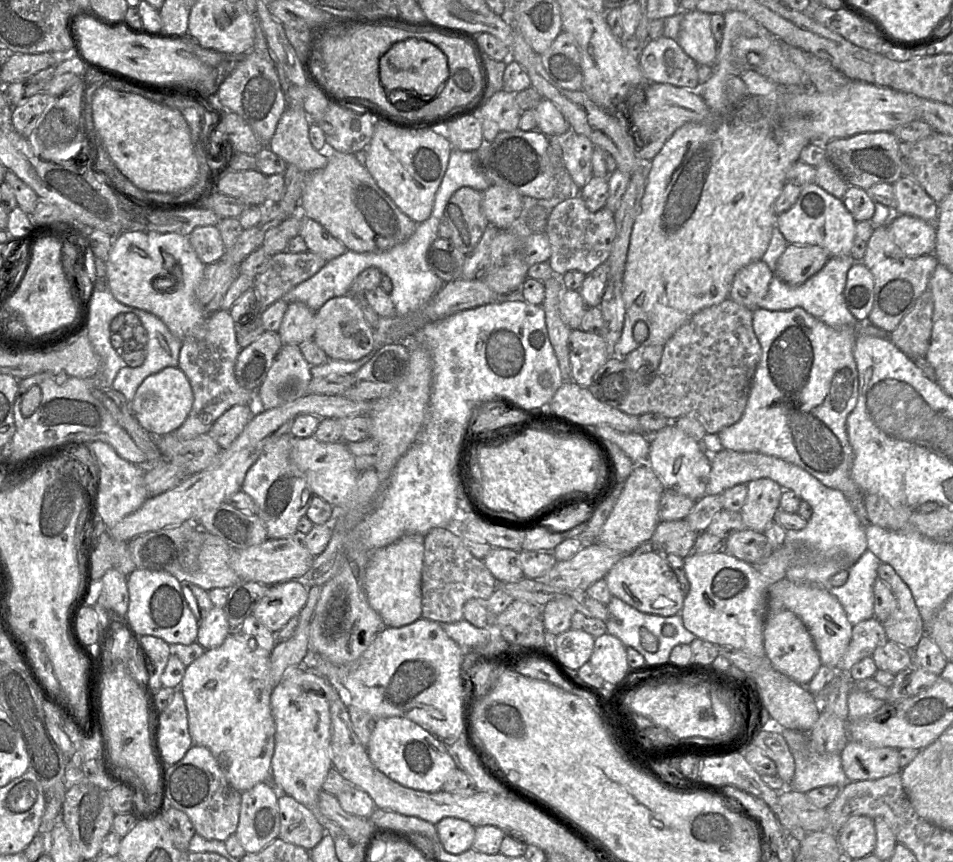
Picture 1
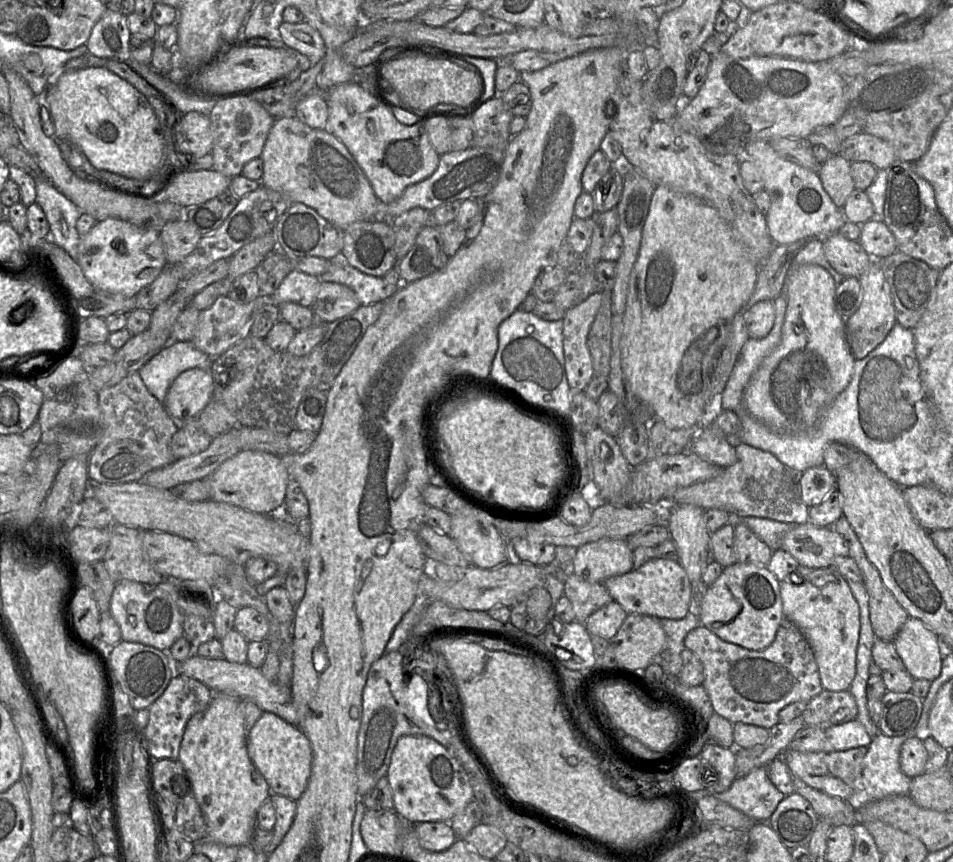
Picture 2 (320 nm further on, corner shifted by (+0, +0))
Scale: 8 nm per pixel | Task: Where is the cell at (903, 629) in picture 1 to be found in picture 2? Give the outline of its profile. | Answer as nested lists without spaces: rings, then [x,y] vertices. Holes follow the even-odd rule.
[[[842,516],[832,527],[845,540],[849,551],[848,556],[855,561],[862,574],[863,583],[868,595],[871,627],[876,639],[887,642],[893,641],[901,627],[909,618],[908,613],[900,606],[894,596],[883,584],[878,572],[868,560],[861,543],[847,519]]]

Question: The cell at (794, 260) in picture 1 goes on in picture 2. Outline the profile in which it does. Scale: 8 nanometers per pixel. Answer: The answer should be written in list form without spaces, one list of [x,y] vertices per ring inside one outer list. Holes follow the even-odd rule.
[[[838,233],[822,240],[827,261],[845,278],[859,278],[874,260],[863,250],[858,240],[848,240]]]

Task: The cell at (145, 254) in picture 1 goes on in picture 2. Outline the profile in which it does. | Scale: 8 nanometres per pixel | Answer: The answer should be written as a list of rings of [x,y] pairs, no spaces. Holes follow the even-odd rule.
[[[107,218],[80,236],[77,263],[85,278],[97,289],[134,297],[151,284],[167,265],[160,233],[137,227],[119,218]]]

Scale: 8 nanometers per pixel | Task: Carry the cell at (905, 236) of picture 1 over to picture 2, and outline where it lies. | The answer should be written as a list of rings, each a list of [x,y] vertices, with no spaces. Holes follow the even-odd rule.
[[[869,220],[862,224],[858,241],[874,260],[885,258],[897,251],[895,238],[882,220]]]

